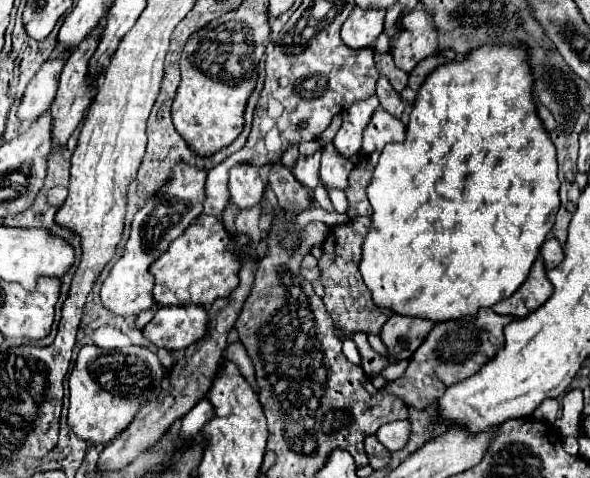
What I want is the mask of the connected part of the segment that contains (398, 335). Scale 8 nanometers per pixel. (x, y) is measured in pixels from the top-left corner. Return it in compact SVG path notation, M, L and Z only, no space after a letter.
M393 314L383 326L379 338L387 346L389 358L399 362L413 356L413 352L423 344L431 328L433 324L429 324L429 320L405 318L405 316Z

